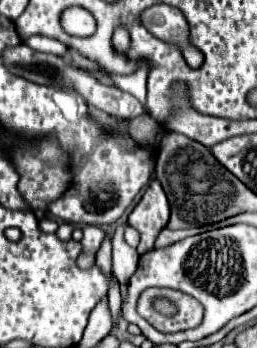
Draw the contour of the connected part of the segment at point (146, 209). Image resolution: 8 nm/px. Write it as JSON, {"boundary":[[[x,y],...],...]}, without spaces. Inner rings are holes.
{"boundary":[[[151,180],[139,204],[129,214],[129,226],[137,228],[141,234],[141,242],[137,246],[139,254],[153,250],[155,236],[159,236],[159,232],[167,226],[167,222],[169,222],[167,196],[161,184],[157,180]]]}

